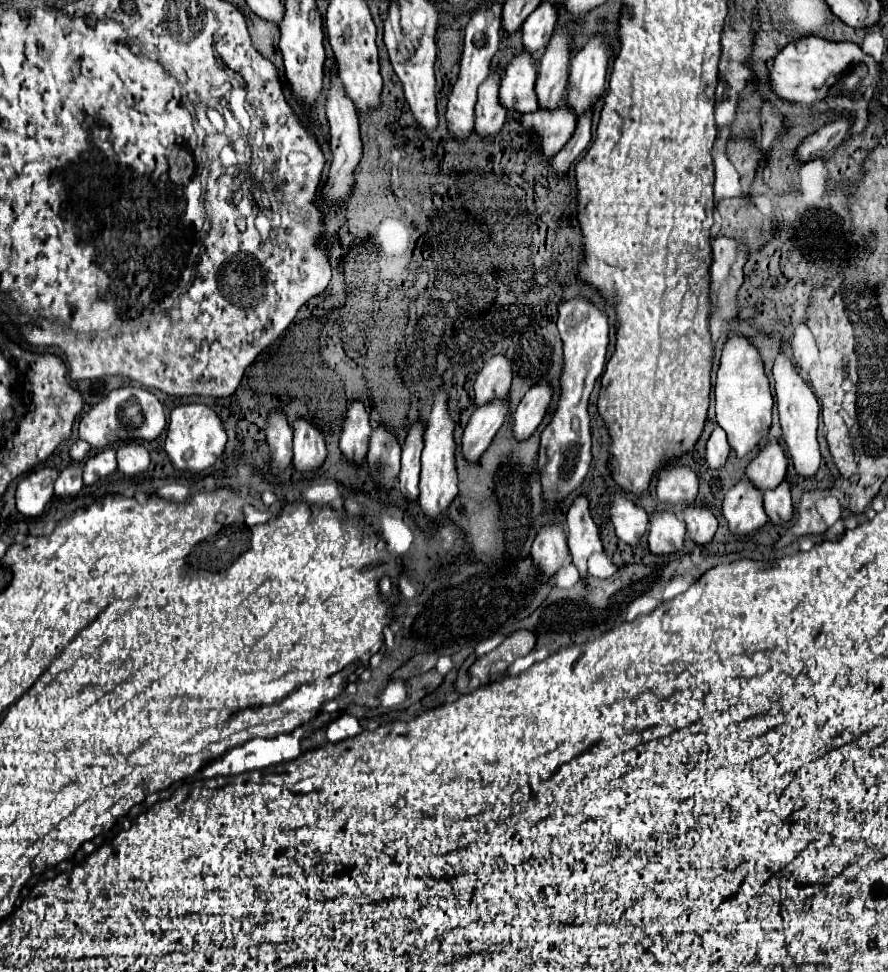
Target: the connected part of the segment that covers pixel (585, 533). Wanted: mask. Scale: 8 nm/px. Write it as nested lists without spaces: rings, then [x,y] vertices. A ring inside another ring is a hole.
[[[585,497],[575,499],[575,503],[567,511],[567,539],[569,551],[573,557],[573,565],[581,573],[581,583],[587,583],[589,571],[587,561],[593,553],[601,553],[603,545],[599,539],[599,529],[591,519],[589,501]]]

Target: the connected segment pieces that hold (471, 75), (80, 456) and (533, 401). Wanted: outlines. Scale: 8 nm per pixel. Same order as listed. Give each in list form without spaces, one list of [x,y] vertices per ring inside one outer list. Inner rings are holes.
[[[499,5],[481,7],[477,13],[473,13],[473,17],[465,29],[465,47],[463,47],[459,77],[451,89],[451,95],[447,99],[447,109],[445,109],[447,131],[455,141],[465,141],[473,133],[473,109],[477,103],[477,87],[489,77],[489,73],[491,73],[489,63],[499,47],[499,41],[501,41],[499,15],[501,15]]]
[[[75,441],[73,447],[71,447],[71,451],[69,451],[69,455],[71,455],[71,459],[73,459],[75,463],[81,463],[81,461],[87,457],[89,451],[91,451],[91,447],[89,447],[85,441]]]
[[[539,383],[539,385],[533,385],[525,397],[521,399],[515,415],[513,415],[513,435],[515,435],[515,441],[525,441],[529,439],[535,429],[539,427],[547,407],[549,407],[549,401],[551,401],[551,387],[549,383]]]

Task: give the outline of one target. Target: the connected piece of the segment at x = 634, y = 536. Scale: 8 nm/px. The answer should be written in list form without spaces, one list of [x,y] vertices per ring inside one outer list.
[[[615,495],[611,499],[611,511],[609,513],[611,513],[611,521],[615,525],[617,537],[627,545],[637,547],[641,537],[649,529],[649,515],[645,513],[645,509],[641,505],[635,505],[627,497]]]

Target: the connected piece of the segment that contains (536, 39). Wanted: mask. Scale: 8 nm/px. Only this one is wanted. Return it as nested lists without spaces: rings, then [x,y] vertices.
[[[543,1],[523,23],[523,45],[525,51],[537,53],[541,47],[545,49],[547,39],[551,39],[553,25],[557,21],[557,11],[551,3]]]

